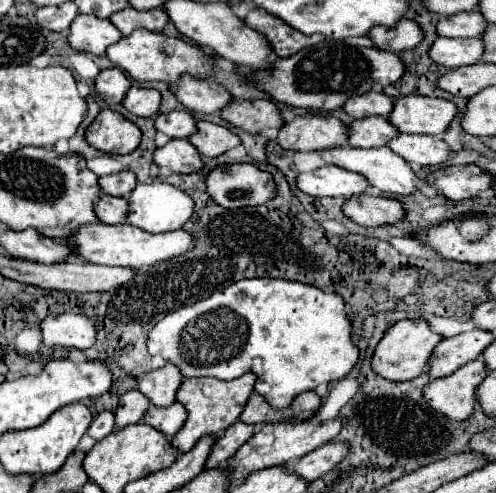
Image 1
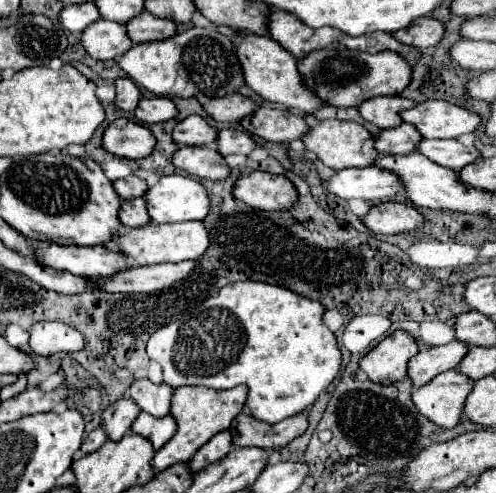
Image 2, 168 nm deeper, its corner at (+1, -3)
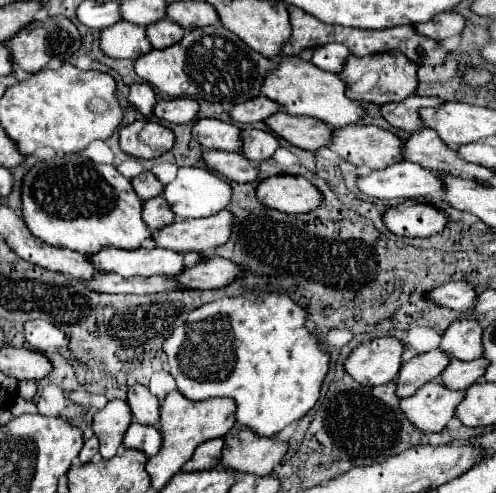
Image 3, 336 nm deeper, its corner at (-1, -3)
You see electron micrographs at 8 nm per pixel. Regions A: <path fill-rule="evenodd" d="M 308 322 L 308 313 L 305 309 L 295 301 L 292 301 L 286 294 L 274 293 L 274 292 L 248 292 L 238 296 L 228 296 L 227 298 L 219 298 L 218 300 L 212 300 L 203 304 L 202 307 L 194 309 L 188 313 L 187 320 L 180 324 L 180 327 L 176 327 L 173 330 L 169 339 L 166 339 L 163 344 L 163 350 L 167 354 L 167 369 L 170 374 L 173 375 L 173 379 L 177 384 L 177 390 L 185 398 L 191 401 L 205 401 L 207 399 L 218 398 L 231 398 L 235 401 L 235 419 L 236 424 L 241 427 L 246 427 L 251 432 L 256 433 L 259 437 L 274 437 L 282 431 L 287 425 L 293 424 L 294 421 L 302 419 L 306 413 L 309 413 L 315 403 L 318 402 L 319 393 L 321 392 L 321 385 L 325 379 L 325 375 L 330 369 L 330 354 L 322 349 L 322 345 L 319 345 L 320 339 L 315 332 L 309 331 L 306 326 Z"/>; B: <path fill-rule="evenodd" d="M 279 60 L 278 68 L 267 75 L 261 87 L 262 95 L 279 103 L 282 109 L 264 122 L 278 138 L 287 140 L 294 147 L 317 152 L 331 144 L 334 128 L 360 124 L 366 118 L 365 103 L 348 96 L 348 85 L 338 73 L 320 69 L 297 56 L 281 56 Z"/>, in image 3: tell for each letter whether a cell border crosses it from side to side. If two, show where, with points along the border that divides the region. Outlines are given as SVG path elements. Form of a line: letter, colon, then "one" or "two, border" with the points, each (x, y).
A: one
B: two, border (281, 110), (292, 115), (314, 116), (334, 127)

